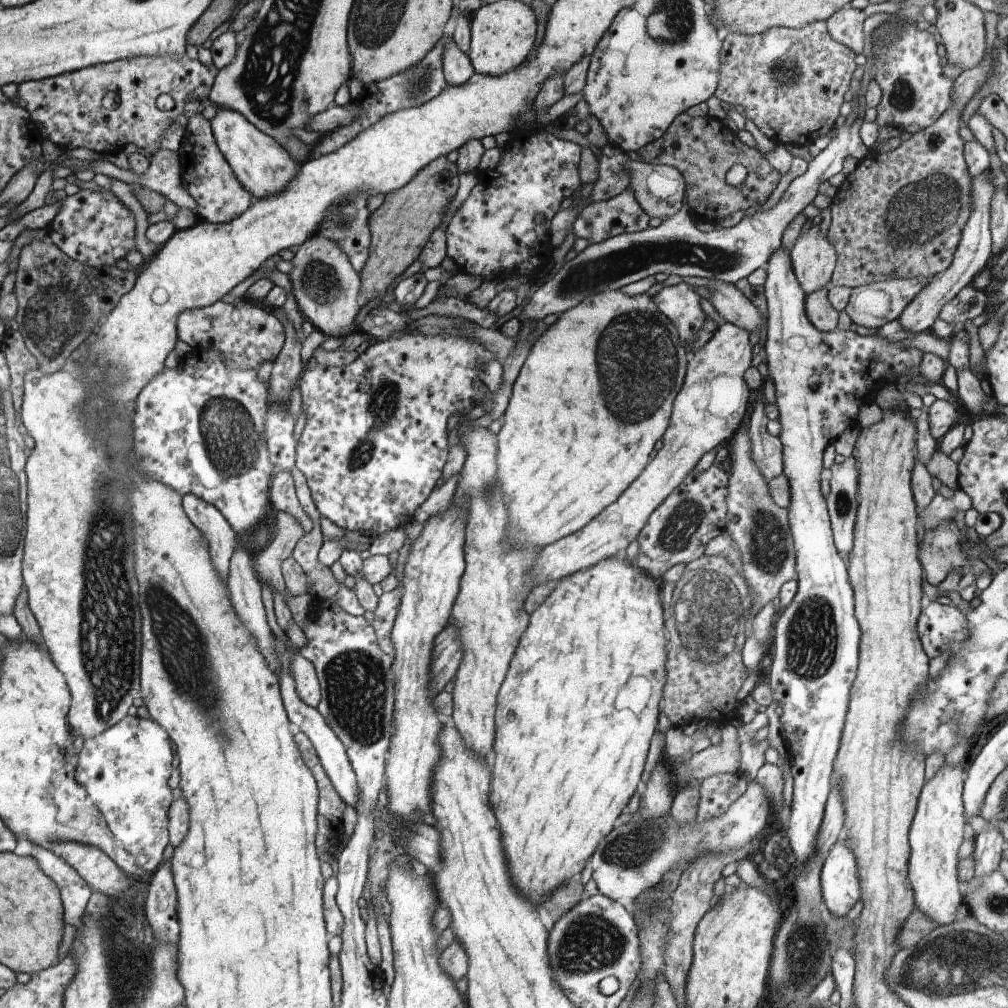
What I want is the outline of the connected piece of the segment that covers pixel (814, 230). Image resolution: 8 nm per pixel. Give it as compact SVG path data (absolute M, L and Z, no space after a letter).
M812 226L789 252L793 271L807 295L830 284L837 261L834 247L818 231L819 226Z

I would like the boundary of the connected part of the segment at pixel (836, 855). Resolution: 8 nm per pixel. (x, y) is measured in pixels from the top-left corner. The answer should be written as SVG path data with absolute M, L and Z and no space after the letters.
M841 838L831 846L821 868L821 893L823 910L834 917L846 917L846 914L852 910L854 904L861 898L856 857L845 845L845 840Z

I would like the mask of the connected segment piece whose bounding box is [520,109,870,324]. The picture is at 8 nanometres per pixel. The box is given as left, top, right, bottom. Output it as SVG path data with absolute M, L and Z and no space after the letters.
M858 109L858 113L851 112L842 126L835 127L834 136L830 143L816 157L814 157L808 165L806 172L797 176L790 186L781 196L779 203L768 212L757 212L751 218L744 218L733 227L721 230L716 228L711 232L702 232L696 227L688 212L688 206L681 208L672 218L662 221L658 227L648 227L646 230L637 233L622 233L621 235L605 239L601 243L590 244L584 250L577 254L571 254L563 263L562 268L556 275L546 282L532 296L528 305L525 306L520 319L522 324L536 323L546 318L548 314L561 314L574 308L580 304L582 300L588 298L591 294L604 292L605 290L620 289L630 282L636 282L642 278L664 272L664 274L678 274L678 276L699 276L713 279L716 281L726 281L733 285L748 278L754 270L758 270L760 266L764 266L769 258L781 248L782 233L786 227L800 214L808 204L812 203L814 197L818 193L818 186L828 180L834 174L842 172L844 161L850 156L862 160L870 153L870 149L865 146L861 139L860 127L864 122L862 120L862 109Z

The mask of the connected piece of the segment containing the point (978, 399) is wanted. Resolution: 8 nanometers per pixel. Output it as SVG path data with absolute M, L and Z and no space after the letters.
M970 368L958 371L957 381L959 401L972 414L1002 414L999 411L1002 405L992 394L986 395L984 393L980 387L981 380L973 374Z

